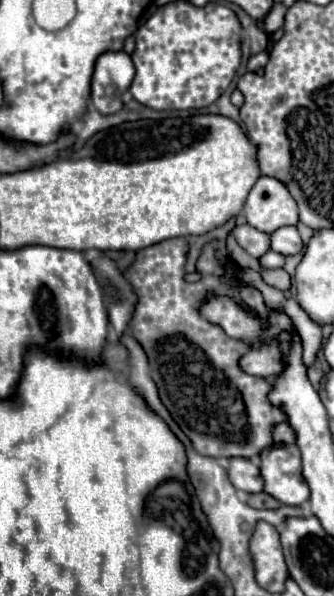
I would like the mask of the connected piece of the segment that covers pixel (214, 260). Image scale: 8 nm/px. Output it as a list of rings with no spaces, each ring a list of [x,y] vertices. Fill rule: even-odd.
[[[167,239],[137,251],[135,261],[123,271],[137,295],[129,331],[149,359],[151,377],[163,405],[181,431],[191,439],[195,451],[209,457],[253,459],[259,455],[259,449],[273,445],[271,427],[287,417],[283,417],[281,409],[267,403],[271,385],[263,377],[251,377],[239,369],[237,361],[249,347],[227,337],[217,325],[207,323],[197,313],[197,305],[209,291],[215,295],[231,295],[245,309],[253,309],[241,301],[237,285],[227,287],[219,281],[219,275],[223,273],[219,257],[225,257],[223,241],[211,241],[203,247],[197,261],[197,271],[203,275],[199,283],[187,283],[183,279],[187,251],[189,245],[185,239]],[[197,347],[203,353],[197,353]]]

